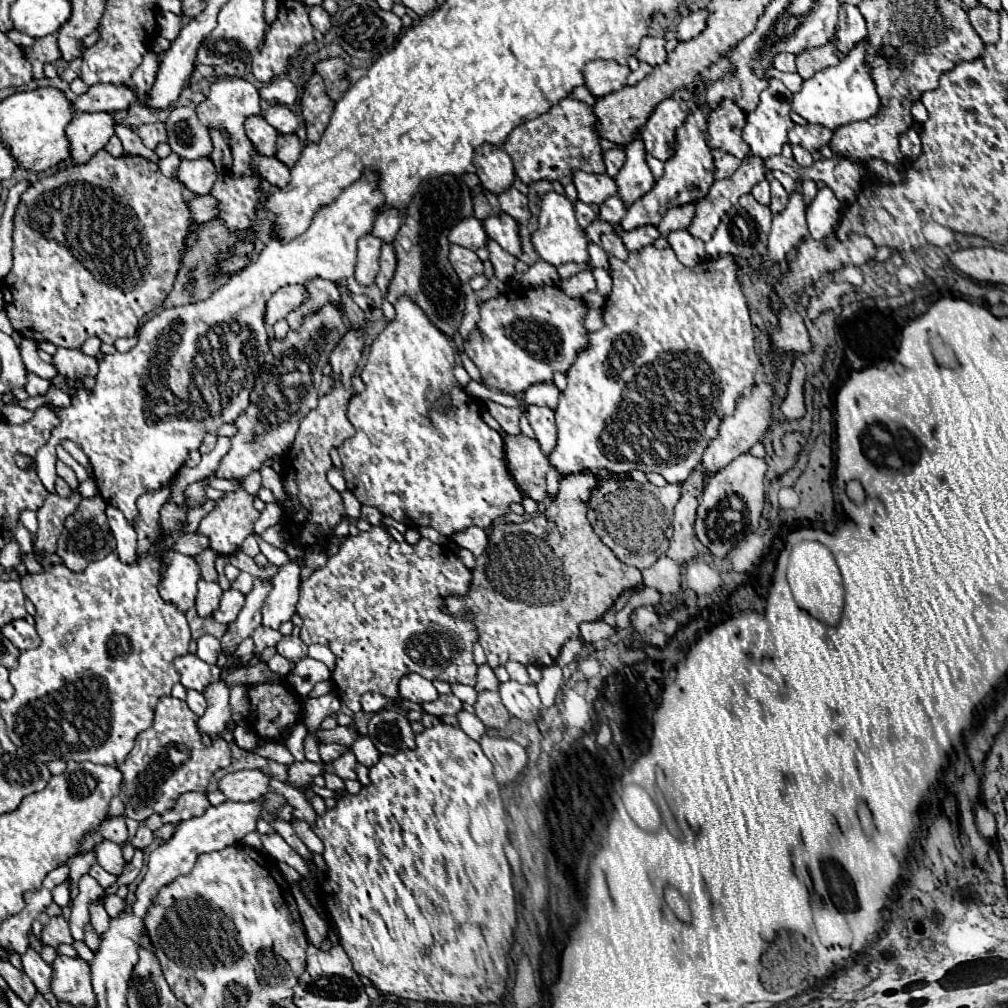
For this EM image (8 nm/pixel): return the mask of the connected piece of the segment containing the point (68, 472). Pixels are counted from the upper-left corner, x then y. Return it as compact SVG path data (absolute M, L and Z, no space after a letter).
M58 459L58 463L56 463L56 473L58 473L58 477L62 477L70 487L72 487L72 491L78 491L78 479L76 479L76 475L74 475L74 471L66 465L66 463L62 463L60 459Z

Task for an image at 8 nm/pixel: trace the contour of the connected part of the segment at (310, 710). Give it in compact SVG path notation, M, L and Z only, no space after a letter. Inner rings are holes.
M336 693L318 697L318 699L304 699L302 701L302 723L306 727L320 727L320 723L326 717L336 715L340 711L340 705L342 703Z

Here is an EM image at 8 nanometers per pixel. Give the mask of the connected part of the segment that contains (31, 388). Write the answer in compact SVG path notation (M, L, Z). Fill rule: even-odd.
M30 373L28 375L28 383L26 383L26 393L30 395L30 397L34 397L34 395L44 395L48 389L50 389L51 381L46 381L46 379L40 379L38 375L34 375L34 373Z

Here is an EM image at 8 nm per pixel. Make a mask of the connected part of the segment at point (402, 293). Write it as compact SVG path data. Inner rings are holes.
M444 175L440 179L432 179L420 185L416 199L412 199L412 207L408 207L406 221L398 231L398 239L392 243L398 257L398 267L388 287L386 299L392 305L398 301L398 297L412 299L426 313L426 317L438 327L438 331L442 331L446 337L454 337L458 333L464 317L464 299L466 299L462 283L448 259L450 253L448 233L456 223L472 215L474 215L472 195L460 177ZM402 237L406 237L412 245L400 245Z

